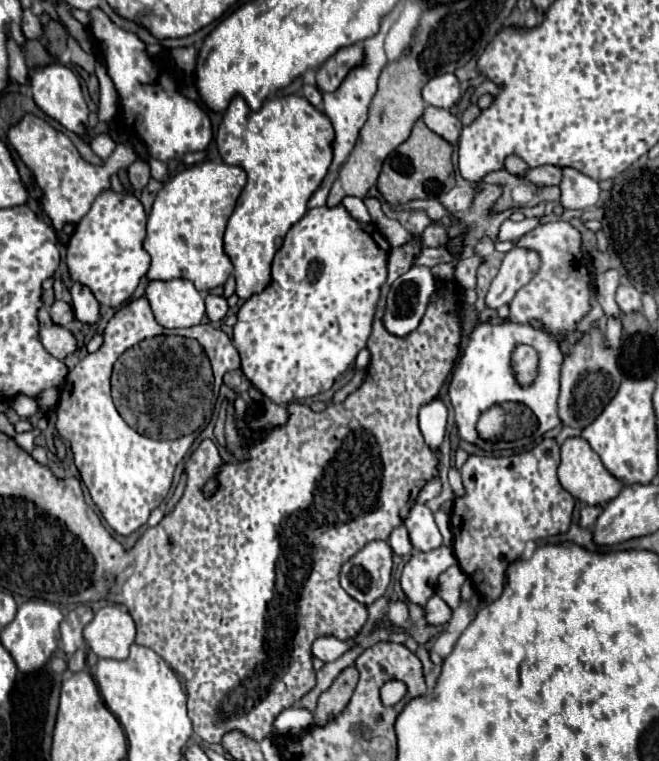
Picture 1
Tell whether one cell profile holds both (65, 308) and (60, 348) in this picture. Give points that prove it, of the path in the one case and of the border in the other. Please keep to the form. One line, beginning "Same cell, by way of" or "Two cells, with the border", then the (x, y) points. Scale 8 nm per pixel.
Two cells, with the border (48, 307), (48, 312), (51, 321), (53, 321), (55, 325), (68, 328)

